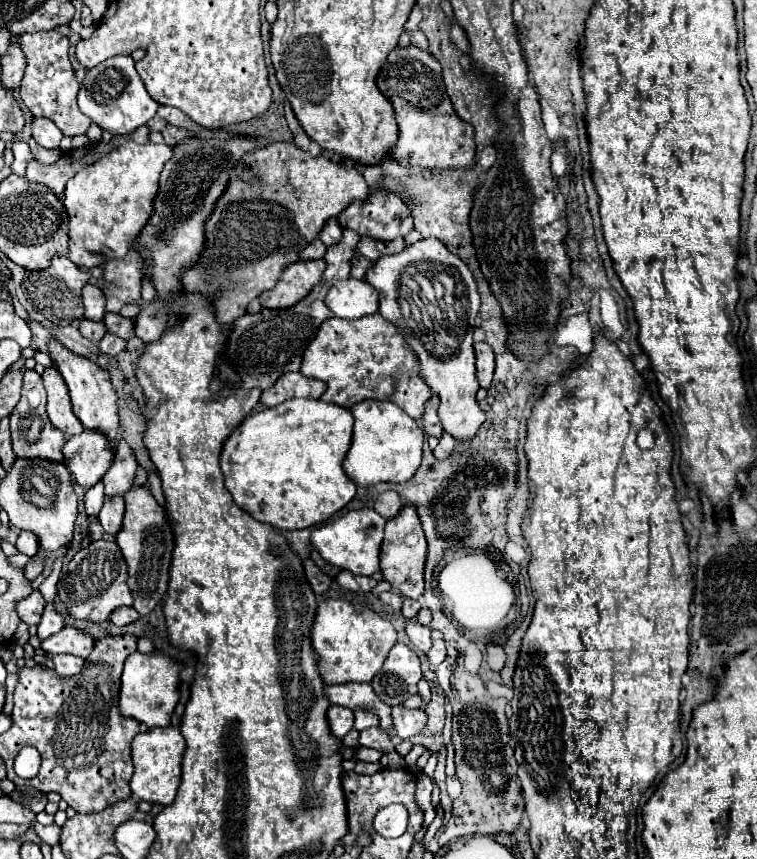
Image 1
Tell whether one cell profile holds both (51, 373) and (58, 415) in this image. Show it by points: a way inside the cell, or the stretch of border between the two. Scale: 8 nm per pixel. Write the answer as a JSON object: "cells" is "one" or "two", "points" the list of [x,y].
{"cells":"one","points":[[55,395]]}

